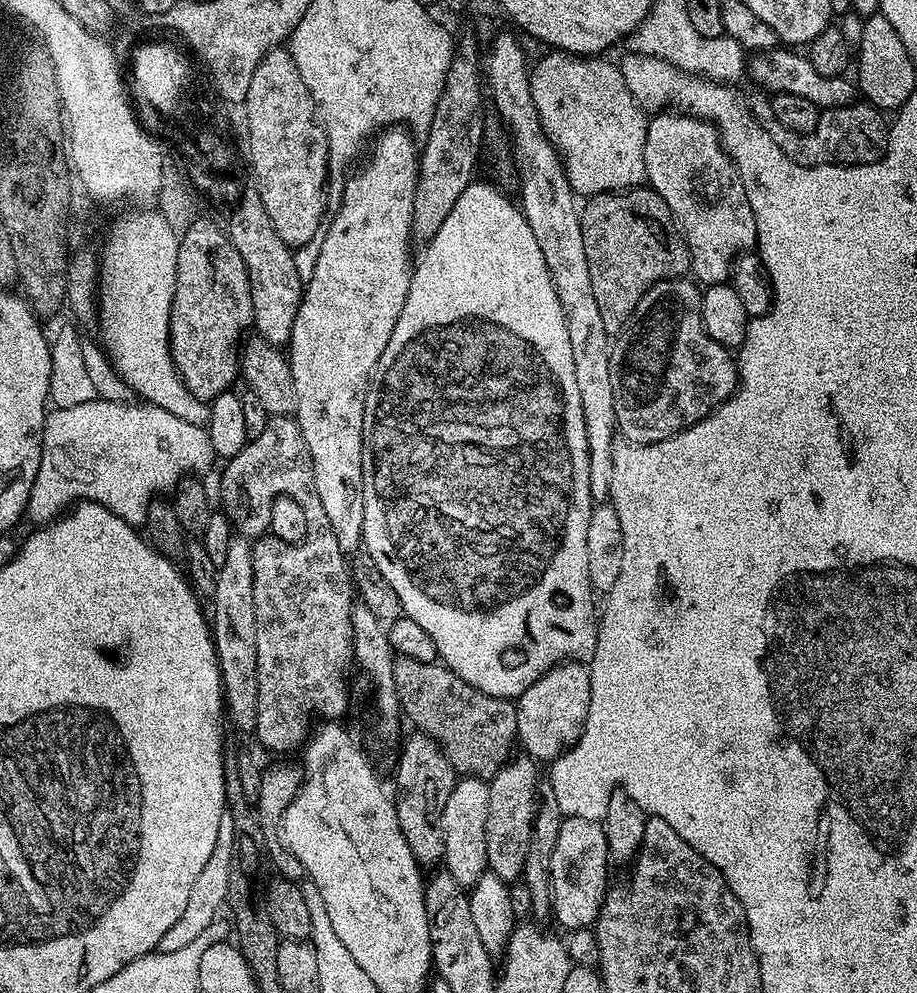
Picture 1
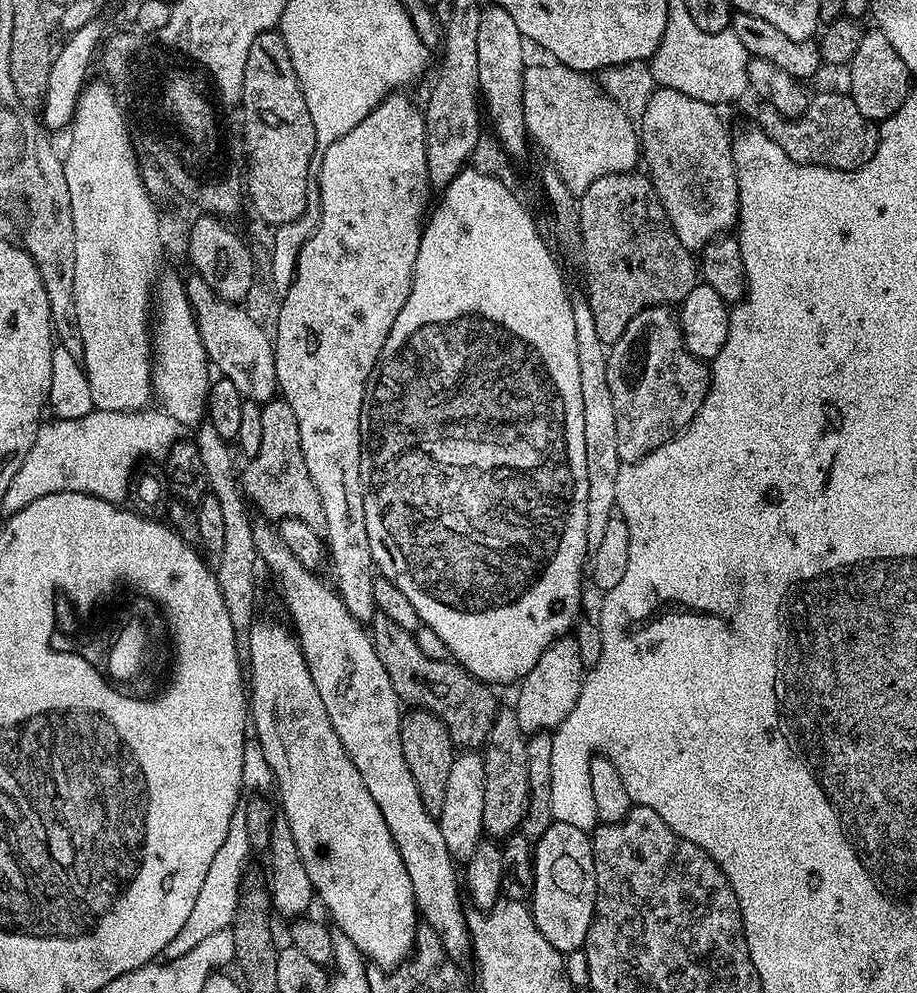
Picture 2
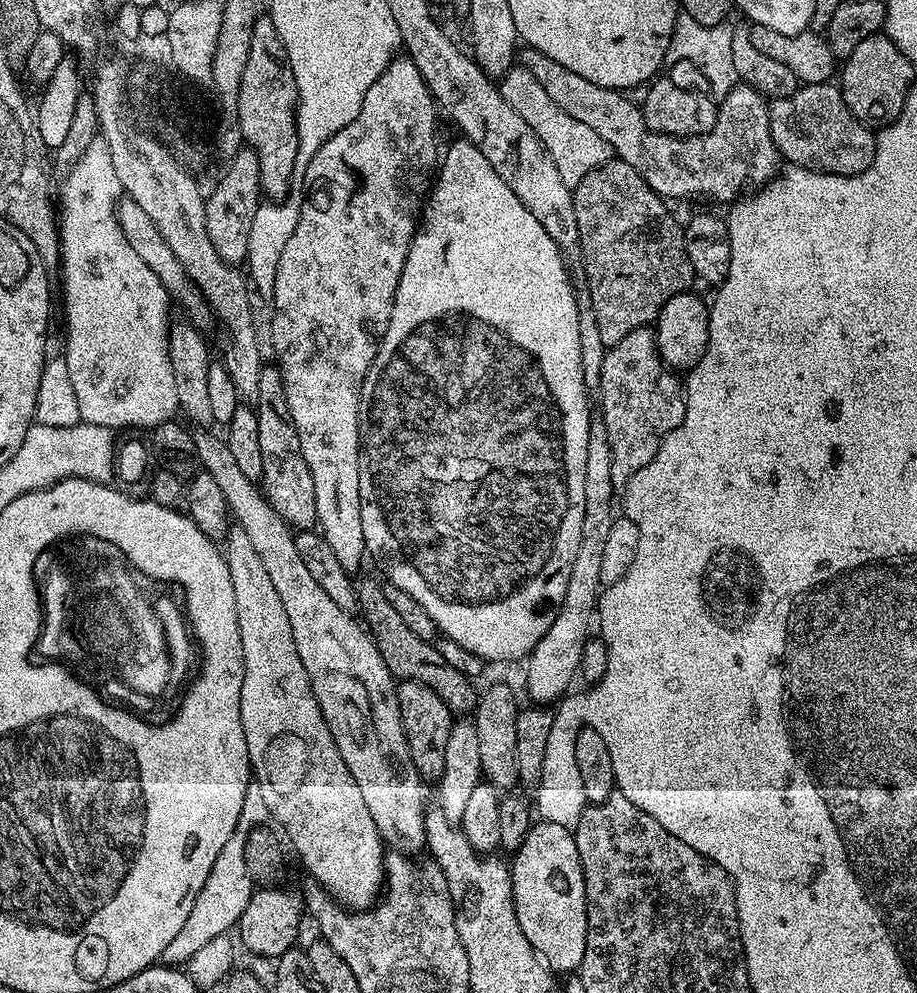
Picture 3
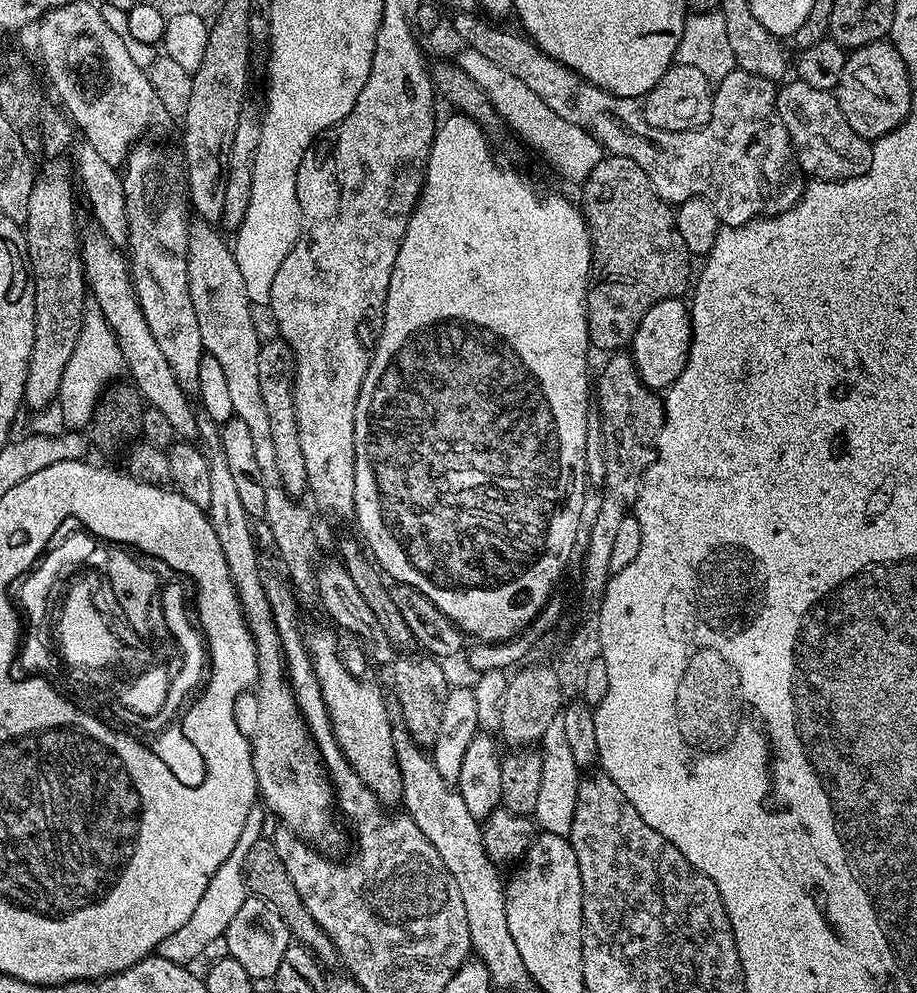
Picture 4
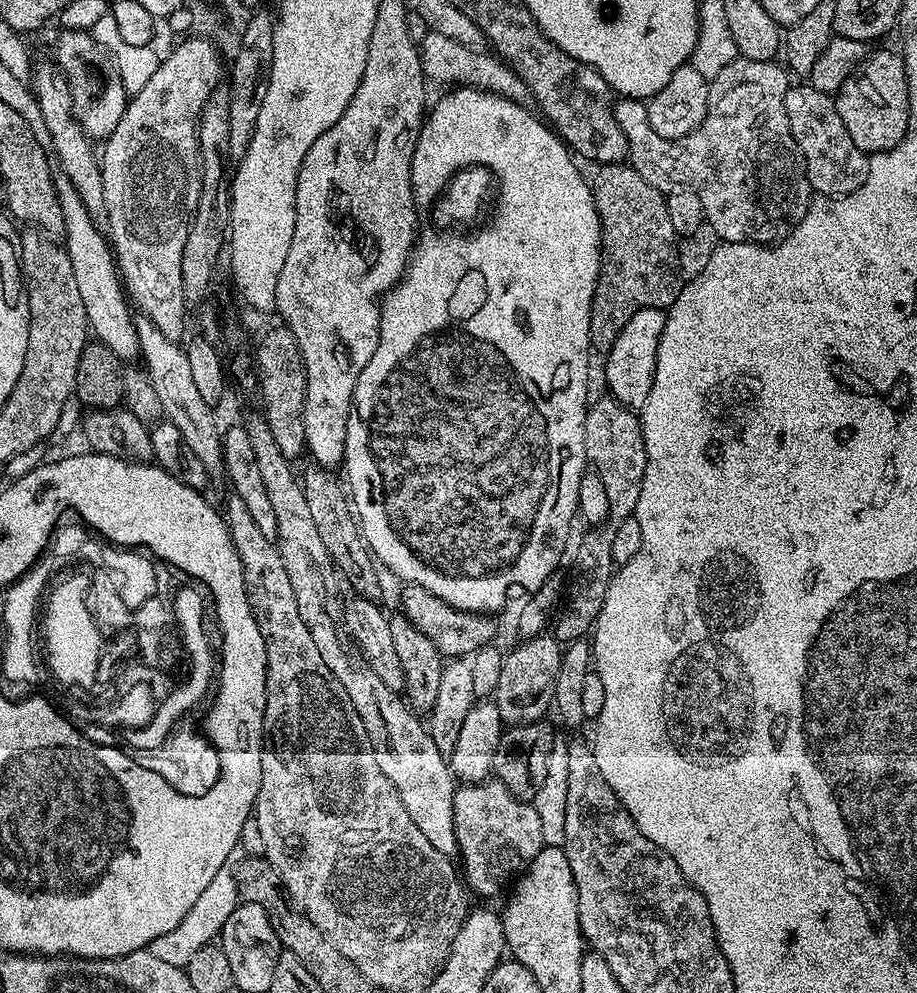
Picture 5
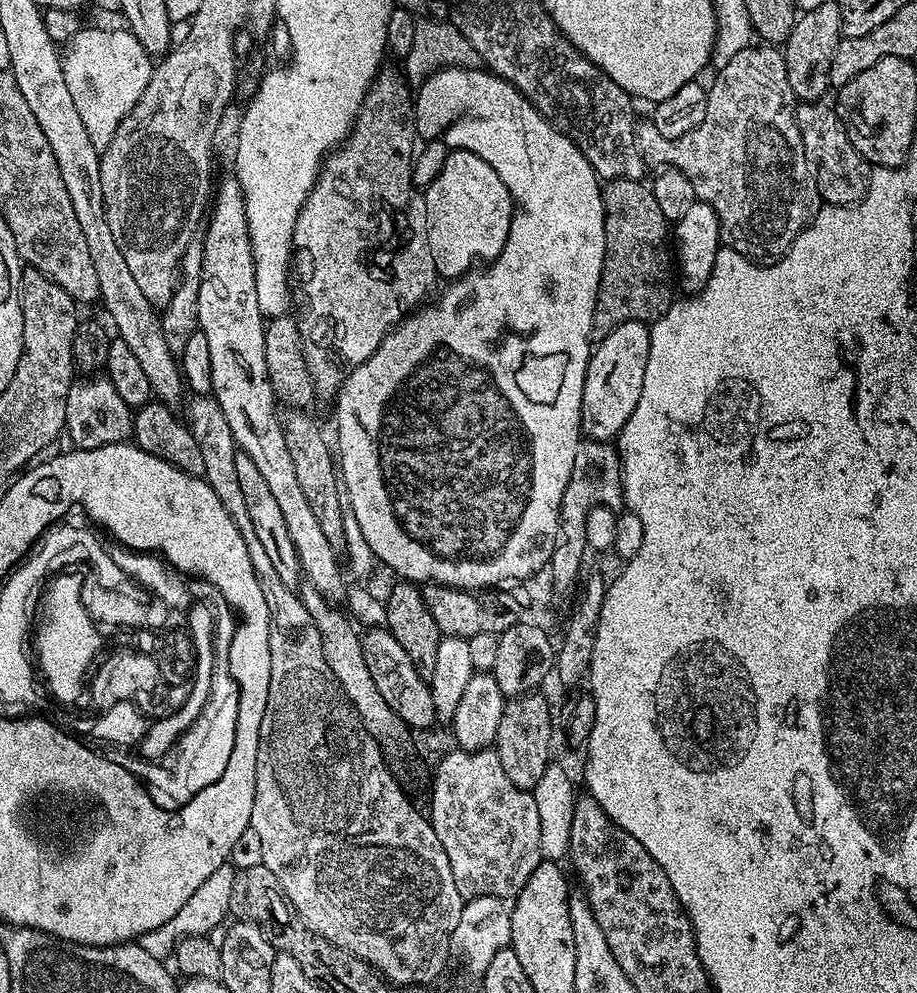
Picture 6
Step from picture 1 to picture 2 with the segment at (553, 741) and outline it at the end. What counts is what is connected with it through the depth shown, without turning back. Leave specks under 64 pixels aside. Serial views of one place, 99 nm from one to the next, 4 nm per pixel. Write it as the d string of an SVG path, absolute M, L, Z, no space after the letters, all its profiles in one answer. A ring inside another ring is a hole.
M554 641L542 654L542 658L534 662L523 680L519 681L520 693L516 696L514 709L521 730L525 734L531 734L552 732L559 727L568 715L575 712L584 677L582 658L575 645L568 641Z

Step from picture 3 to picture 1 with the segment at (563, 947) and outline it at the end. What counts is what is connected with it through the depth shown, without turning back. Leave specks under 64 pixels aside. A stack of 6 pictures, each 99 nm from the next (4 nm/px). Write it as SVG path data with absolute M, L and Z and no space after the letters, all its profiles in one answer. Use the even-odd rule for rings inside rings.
M565 818L562 830L558 830L554 854L550 858L552 916L564 930L592 928L595 925L604 895L610 887L608 864L610 865L610 857L603 823L590 818Z

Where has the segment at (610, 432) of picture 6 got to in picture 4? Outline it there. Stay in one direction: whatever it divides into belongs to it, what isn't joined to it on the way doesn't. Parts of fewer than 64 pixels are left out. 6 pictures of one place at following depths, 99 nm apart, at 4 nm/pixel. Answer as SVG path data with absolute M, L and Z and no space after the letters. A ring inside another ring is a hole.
M683 299L663 300L650 306L630 341L630 355L642 383L653 390L666 390L671 386L686 366L691 341L692 313Z

